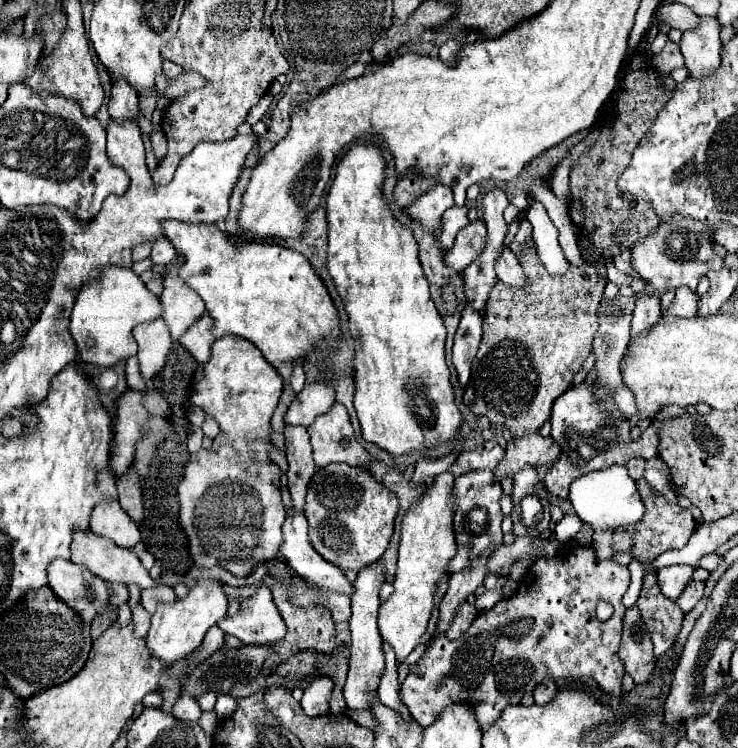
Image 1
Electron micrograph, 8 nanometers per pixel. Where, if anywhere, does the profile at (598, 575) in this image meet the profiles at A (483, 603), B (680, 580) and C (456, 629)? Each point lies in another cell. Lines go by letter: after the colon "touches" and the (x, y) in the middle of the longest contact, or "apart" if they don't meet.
A: touches (492, 607)
B: apart
C: touches (464, 633)

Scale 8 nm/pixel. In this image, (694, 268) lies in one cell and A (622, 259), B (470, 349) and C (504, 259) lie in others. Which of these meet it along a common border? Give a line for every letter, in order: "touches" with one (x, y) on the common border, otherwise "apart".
A: touches (630, 259)
B: apart
C: apart

